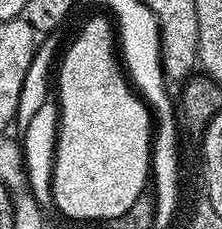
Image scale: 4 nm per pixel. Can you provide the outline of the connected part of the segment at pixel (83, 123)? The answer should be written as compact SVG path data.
M108 16L105 17L91 18L90 21L78 31L77 38L70 43L69 50L65 53L65 58L62 59L61 57L59 61L60 80L62 82L69 81L69 89L67 85L67 103L61 106L65 114L65 141L60 141L59 144L55 146L52 204L55 205L58 201L62 201L65 205L65 209L83 211L84 213L110 213L115 210L119 211L122 209L123 203L130 201L131 195L136 195L139 187L139 178L151 177L151 121L149 125L148 113L150 110L147 108L146 102L131 88L130 82L127 80L126 74L119 64L119 49L115 44L115 29L111 24L110 18Z

